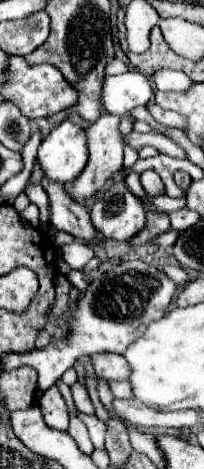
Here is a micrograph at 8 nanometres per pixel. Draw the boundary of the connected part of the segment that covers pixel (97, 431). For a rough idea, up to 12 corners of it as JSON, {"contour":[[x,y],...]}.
{"contour":[[97,415],[77,417],[87,425],[95,449],[103,449],[105,423]]}

